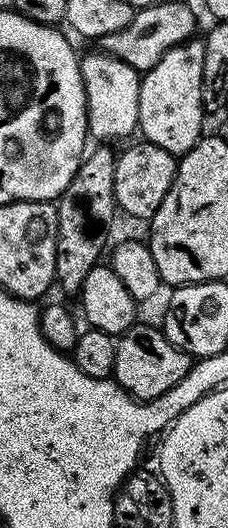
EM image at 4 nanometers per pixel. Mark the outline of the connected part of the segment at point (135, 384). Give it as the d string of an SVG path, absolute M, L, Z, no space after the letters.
M137 323L131 329L119 334L112 377L131 397L137 401L149 401L158 395L166 395L174 383L182 383L192 370L194 361L183 353L170 339L166 339L163 328Z

